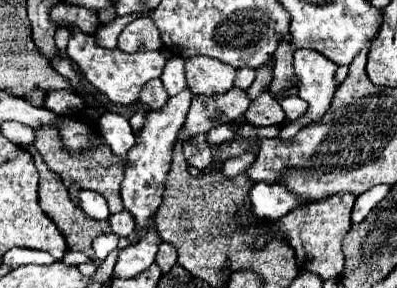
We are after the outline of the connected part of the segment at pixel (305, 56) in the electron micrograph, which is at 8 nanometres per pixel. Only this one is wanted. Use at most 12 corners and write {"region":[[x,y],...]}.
{"region":[[314,49],[294,53],[300,97],[310,107],[326,99],[328,111],[338,89],[338,65]]}

